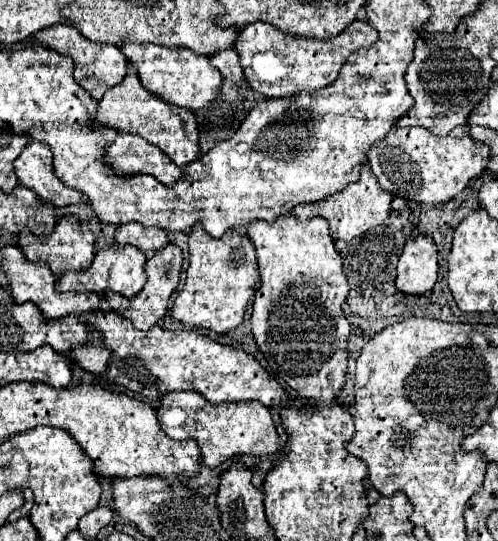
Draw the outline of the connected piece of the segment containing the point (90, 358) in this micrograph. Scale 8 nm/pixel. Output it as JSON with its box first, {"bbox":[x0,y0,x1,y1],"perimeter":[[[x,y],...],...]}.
{"bbox":[71,340,111,374],"perimeter":[[[97,340],[97,342],[91,342],[91,346],[81,346],[81,348],[75,348],[71,352],[71,360],[75,360],[83,370],[91,372],[91,374],[103,374],[105,372],[105,366],[111,358],[111,352],[107,348],[103,348],[103,342]]]}

